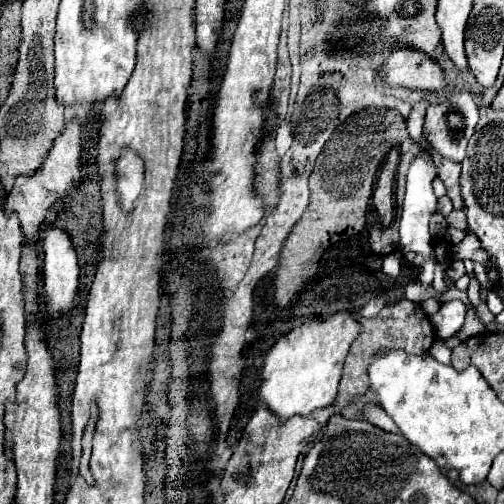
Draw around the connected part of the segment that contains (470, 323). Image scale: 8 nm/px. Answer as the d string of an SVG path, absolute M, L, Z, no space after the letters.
M469 308L467 318L465 318L465 324L463 324L463 326L461 326L461 330L457 332L457 336L459 336L461 340L467 340L467 338L475 336L475 334L477 334L477 332L481 332L481 330L483 330L483 326L481 326L481 322L477 320L475 310L473 310L473 308Z

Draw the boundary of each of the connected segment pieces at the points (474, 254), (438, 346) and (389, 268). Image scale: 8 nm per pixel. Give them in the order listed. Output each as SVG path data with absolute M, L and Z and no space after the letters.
M467 234L459 244L451 248L451 258L453 260L475 260L485 264L487 262L487 252L481 248L481 242L475 234Z
M437 340L437 342L431 346L429 354L431 354L437 362L441 362L441 364L451 364L451 348L449 348L443 340Z
M391 252L385 256L383 272L395 280L401 276L401 252Z

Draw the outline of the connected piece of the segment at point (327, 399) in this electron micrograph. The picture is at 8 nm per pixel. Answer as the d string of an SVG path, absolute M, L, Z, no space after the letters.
M337 312L323 322L307 322L281 336L265 356L259 400L283 422L291 416L309 416L317 408L331 406L337 398L343 360L359 330L361 326L353 314Z

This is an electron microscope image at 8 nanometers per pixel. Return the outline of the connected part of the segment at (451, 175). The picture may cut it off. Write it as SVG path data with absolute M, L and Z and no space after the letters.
M443 160L439 168L439 178L447 188L447 196L451 198L455 210L463 210L463 200L459 194L459 172L461 172L461 166L451 160Z

